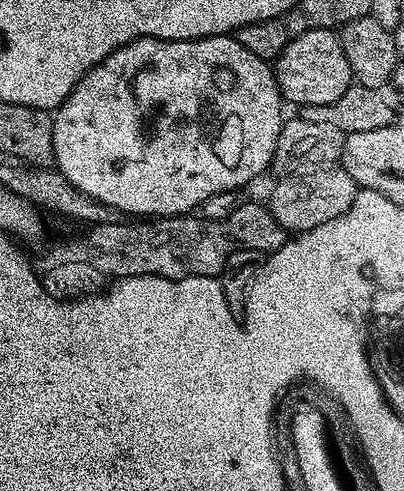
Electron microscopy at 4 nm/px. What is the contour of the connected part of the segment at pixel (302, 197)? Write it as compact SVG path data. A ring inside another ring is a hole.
M305 167L300 171L293 171L297 173L289 173L285 178L282 179L281 182L278 183L277 186L274 187L273 190L269 193L269 201L267 200L267 208L271 211L271 215L275 219L275 223L279 223L285 230L287 230L290 234L300 235L306 233L307 231L311 231L315 227L319 227L319 223L327 223L327 219L335 219L339 215L343 215L347 210L351 207L351 203L357 197L359 192L359 186L351 179L351 175L347 175L347 171L340 167Z

